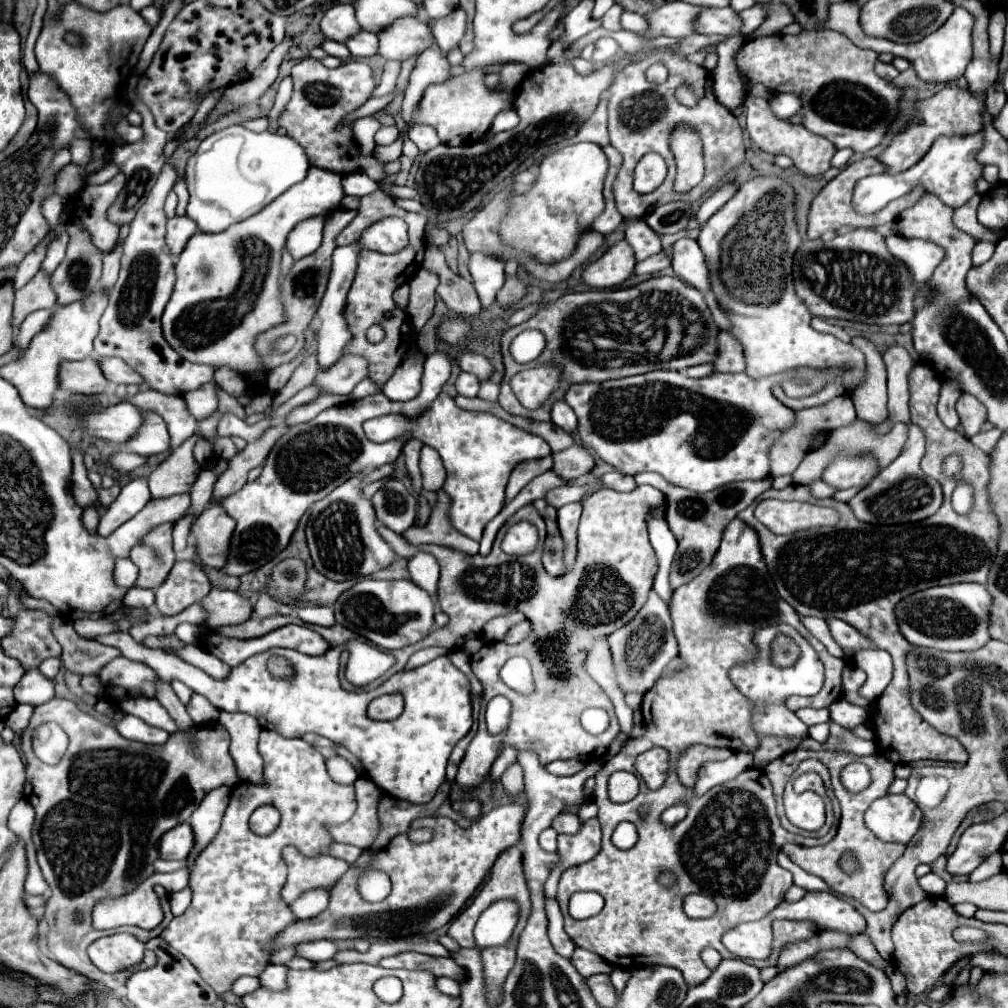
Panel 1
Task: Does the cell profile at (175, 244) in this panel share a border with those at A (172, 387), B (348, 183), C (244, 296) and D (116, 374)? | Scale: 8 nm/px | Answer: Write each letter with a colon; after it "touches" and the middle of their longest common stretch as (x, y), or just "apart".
A: touches (165, 239)
B: apart
C: touches (186, 242)
D: apart

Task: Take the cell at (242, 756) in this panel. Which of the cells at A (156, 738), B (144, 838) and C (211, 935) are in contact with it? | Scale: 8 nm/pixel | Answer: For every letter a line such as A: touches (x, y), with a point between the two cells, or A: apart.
A: apart
B: touches (228, 748)
C: touches (262, 762)

